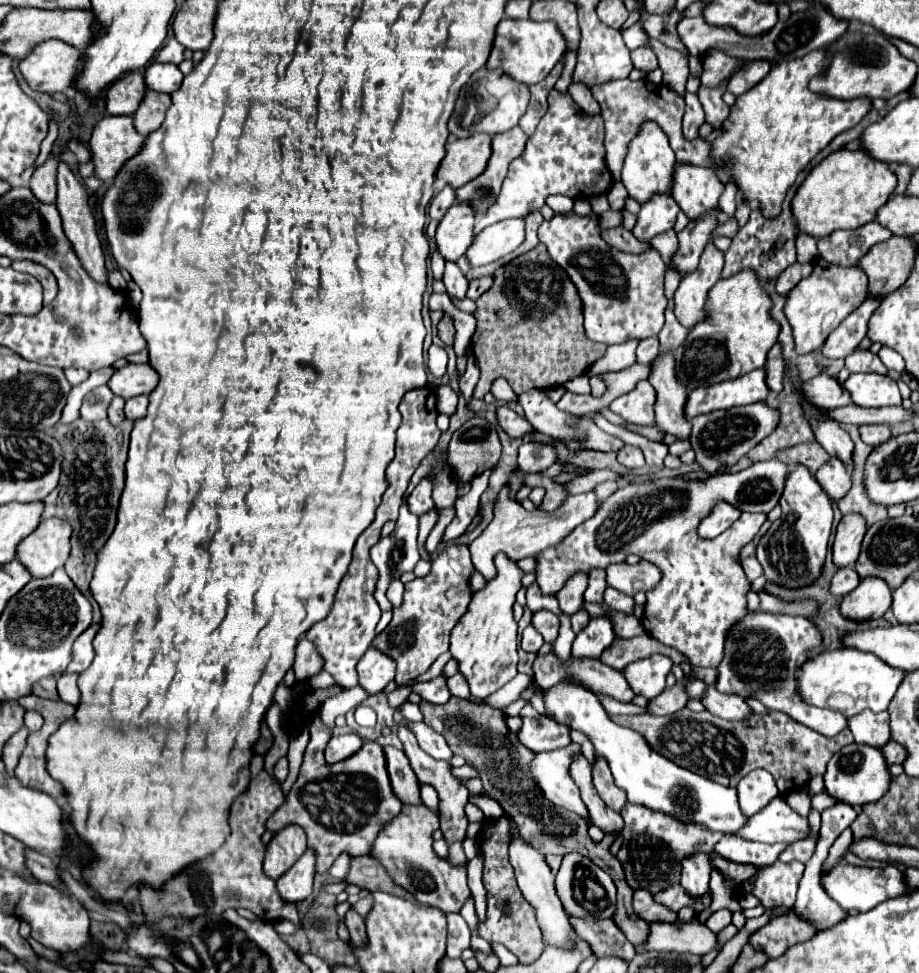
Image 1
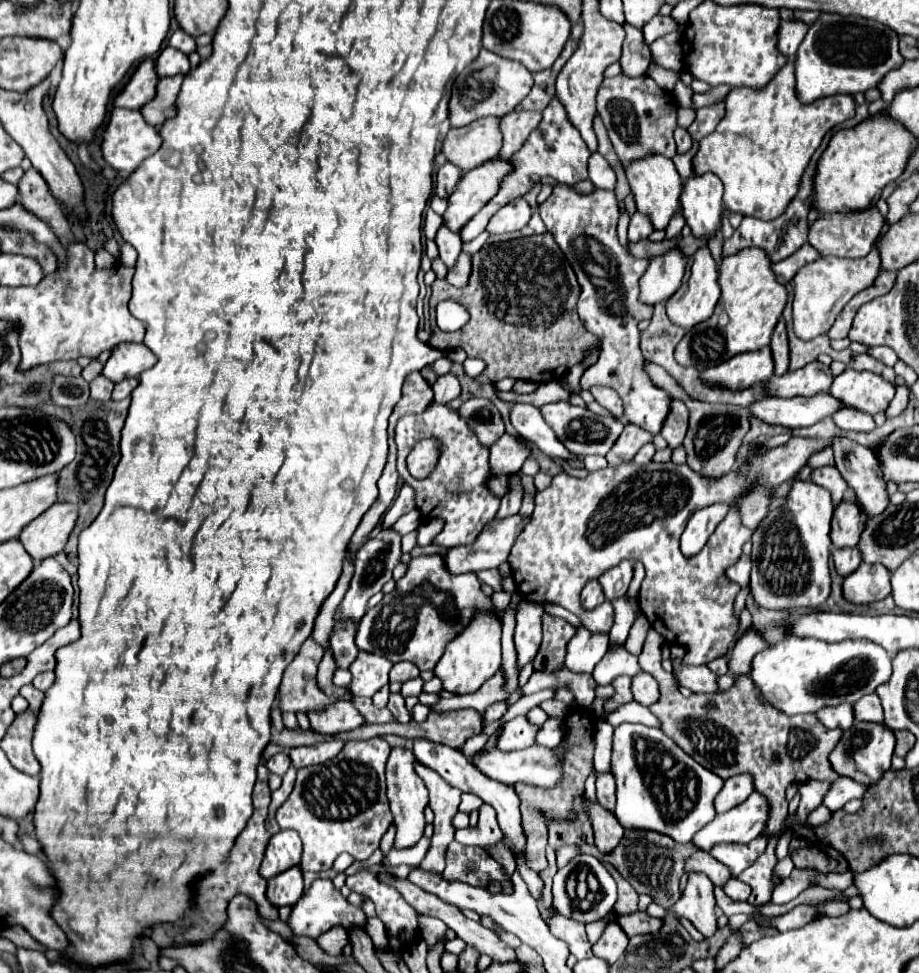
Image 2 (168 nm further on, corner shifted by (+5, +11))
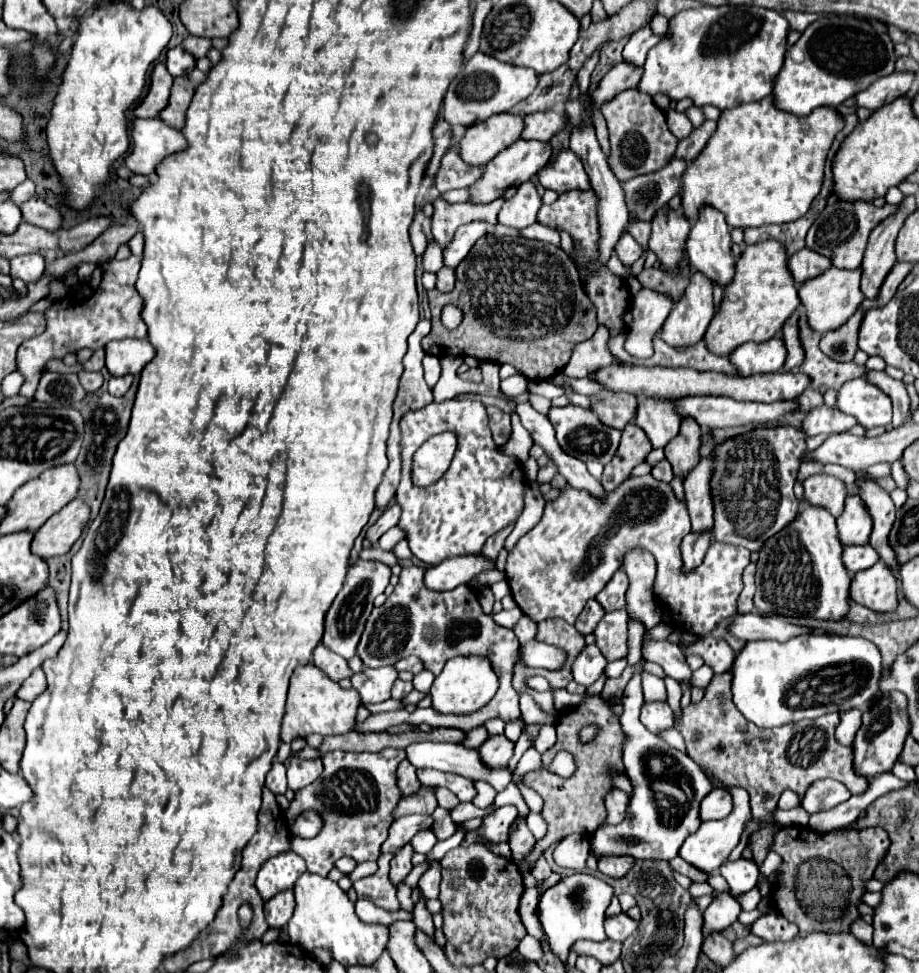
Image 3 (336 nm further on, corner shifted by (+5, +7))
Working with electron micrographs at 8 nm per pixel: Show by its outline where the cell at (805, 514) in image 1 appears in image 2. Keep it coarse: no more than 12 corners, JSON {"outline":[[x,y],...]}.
{"outline":[[796,480],[752,534],[758,606],[832,592],[830,494]]}

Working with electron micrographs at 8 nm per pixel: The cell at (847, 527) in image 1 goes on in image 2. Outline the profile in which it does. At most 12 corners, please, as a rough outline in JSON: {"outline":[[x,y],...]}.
{"outline":[[850,494],[832,518],[836,548],[858,544],[866,514]]}

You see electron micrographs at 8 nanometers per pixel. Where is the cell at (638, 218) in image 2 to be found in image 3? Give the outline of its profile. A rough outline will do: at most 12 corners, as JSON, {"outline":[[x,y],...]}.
{"outline":[[628,232],[618,240],[616,250],[622,264],[634,264],[642,246]]}

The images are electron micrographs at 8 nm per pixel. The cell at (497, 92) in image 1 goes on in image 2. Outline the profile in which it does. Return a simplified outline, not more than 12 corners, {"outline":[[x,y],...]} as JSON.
{"outline":[[480,48],[454,80],[448,120],[502,118],[530,94],[520,62]]}

